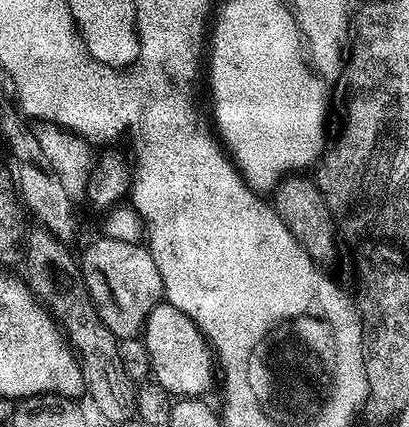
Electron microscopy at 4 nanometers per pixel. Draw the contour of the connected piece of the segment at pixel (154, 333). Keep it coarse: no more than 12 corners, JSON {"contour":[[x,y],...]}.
{"contour":[[156,305],[143,340],[152,380],[174,398],[215,385],[208,341]]}

